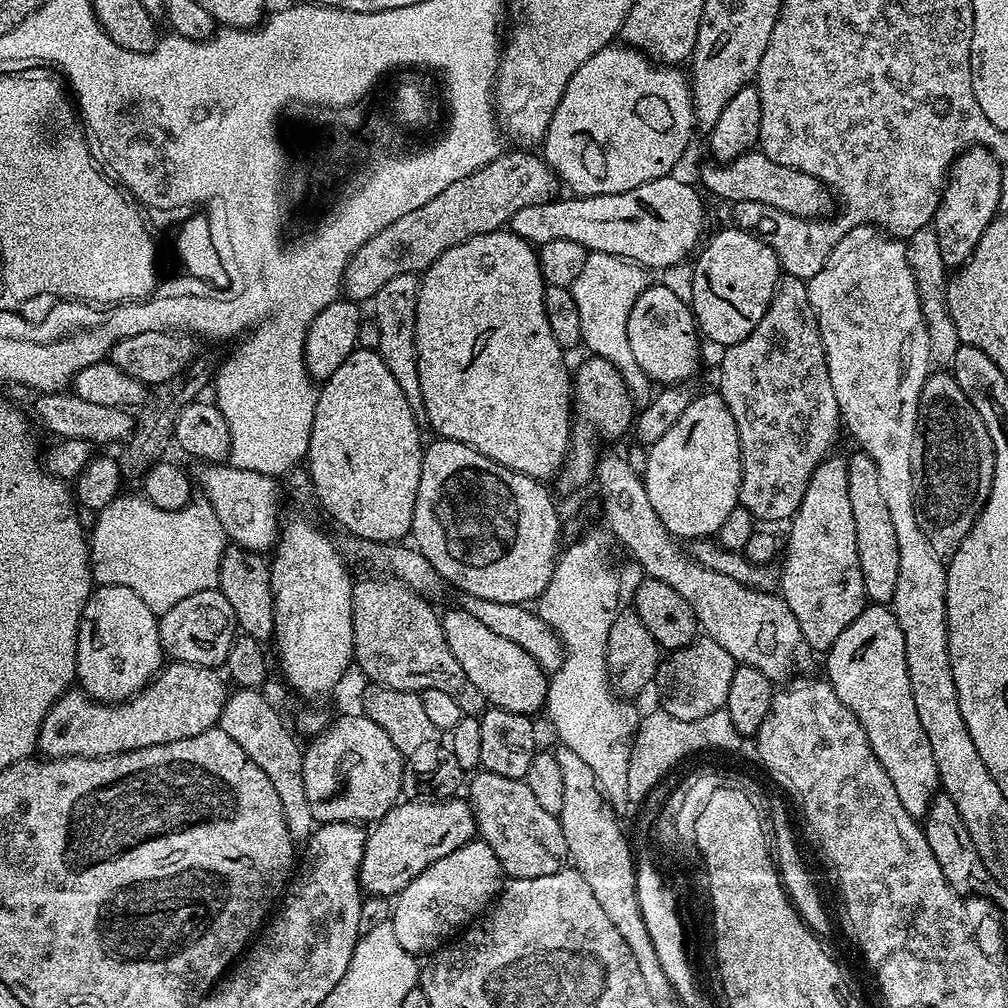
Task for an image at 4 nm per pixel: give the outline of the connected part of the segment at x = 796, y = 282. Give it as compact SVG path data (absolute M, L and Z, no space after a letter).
M793 276L781 279L780 284L776 287L774 298L762 318L762 322L758 322L758 326L754 326L754 330L745 340L737 344L727 345L723 352L724 357L720 360L720 388L718 387L718 394L726 402L730 414L734 414L734 422L738 426L738 438L740 439L739 507L750 510L753 521L756 522L760 522L760 520L791 521L792 517L800 509L800 503L806 494L806 486L810 482L814 470L819 464L823 464L829 453L833 451L832 443L835 442L836 435L842 432L838 398L834 398L834 386L830 386L830 374L828 373L828 363L826 362L826 354L824 353L822 338L820 337L818 318L814 314L814 306L810 306L807 283Z

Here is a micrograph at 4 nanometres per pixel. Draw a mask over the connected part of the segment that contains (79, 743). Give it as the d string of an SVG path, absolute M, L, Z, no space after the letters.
M172 662L161 668L155 679L129 700L97 702L82 690L63 692L42 722L36 739L37 749L45 757L57 760L63 756L113 756L119 752L133 752L146 746L194 738L194 734L202 734L207 728L219 725L220 715L230 695L230 688L224 685L225 677L220 677L220 674L214 668Z

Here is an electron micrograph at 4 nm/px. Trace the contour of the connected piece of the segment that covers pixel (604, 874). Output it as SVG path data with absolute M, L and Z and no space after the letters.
M560 746L554 755L563 777L563 803L559 813L562 834L566 838L568 860L571 867L586 878L594 898L602 905L602 910L614 922L618 934L630 946L630 952L638 961L638 970L642 970L642 978L646 982L646 990L655 998L657 1005L664 1006L673 999L673 990L662 966L659 965L657 951L646 930L642 910L639 909L636 897L636 865L634 853L624 837L624 828L620 825L617 809L604 796L600 783L594 778L594 770L586 766L583 758L578 758L574 750Z

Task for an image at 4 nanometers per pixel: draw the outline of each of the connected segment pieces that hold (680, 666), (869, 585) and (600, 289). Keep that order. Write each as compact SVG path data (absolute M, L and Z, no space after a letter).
M697 638L685 648L669 651L661 659L656 672L654 688L660 691L659 707L676 719L692 720L704 718L723 709L730 694L730 678L738 667L736 660L718 642Z
M859 450L847 457L850 510L854 514L854 534L858 542L858 566L862 566L864 595L873 605L887 605L898 586L898 537L890 522L890 509L882 495L878 466L870 454Z
M589 252L582 274L574 278L571 286L574 302L578 302L578 318L582 321L583 347L588 347L591 355L606 358L606 362L613 364L624 375L628 388L636 398L649 395L648 376L640 369L641 361L634 350L630 350L628 323L634 302L638 302L640 295L650 286L648 276L649 269L633 260L624 260L614 254Z

